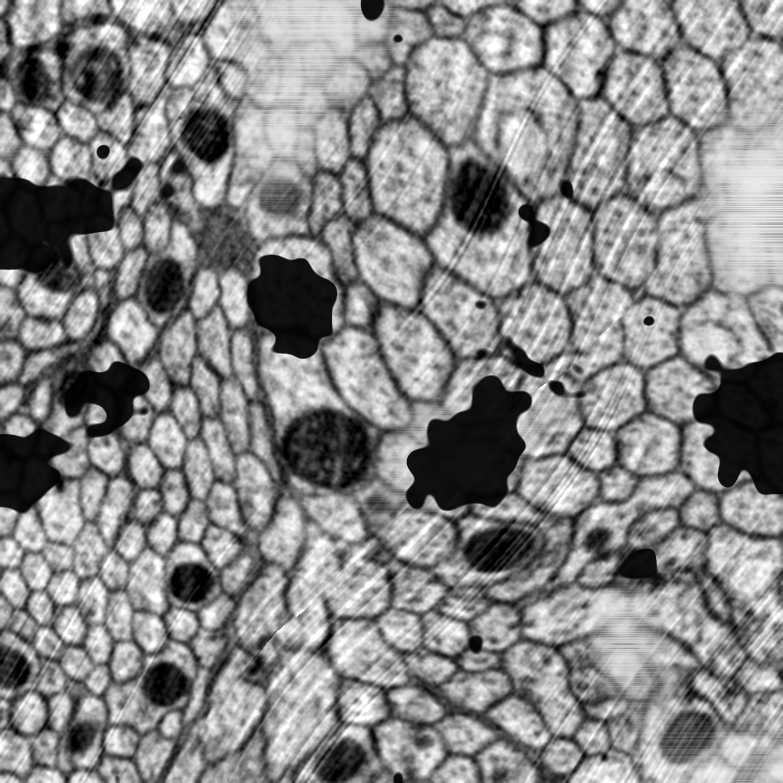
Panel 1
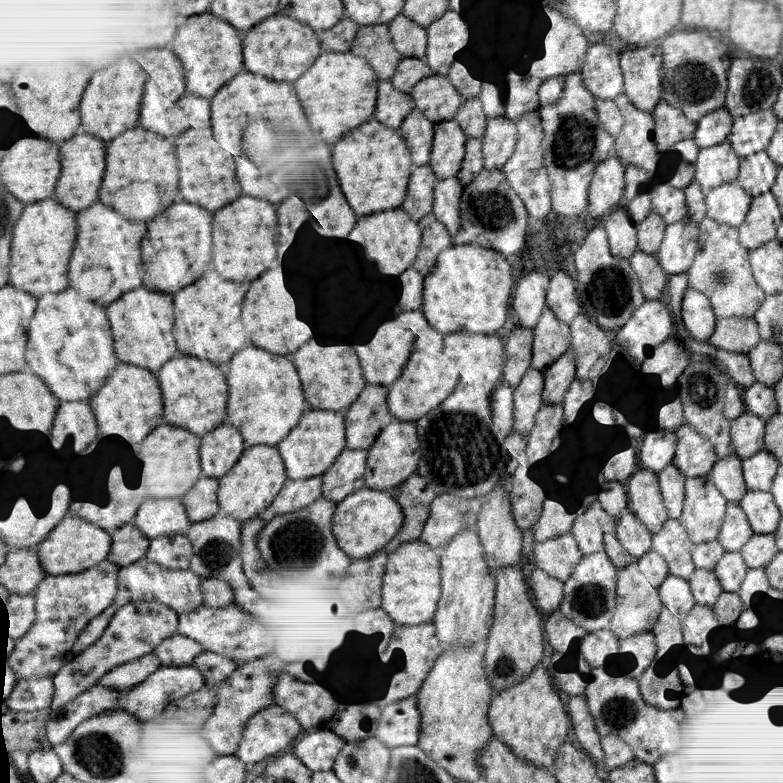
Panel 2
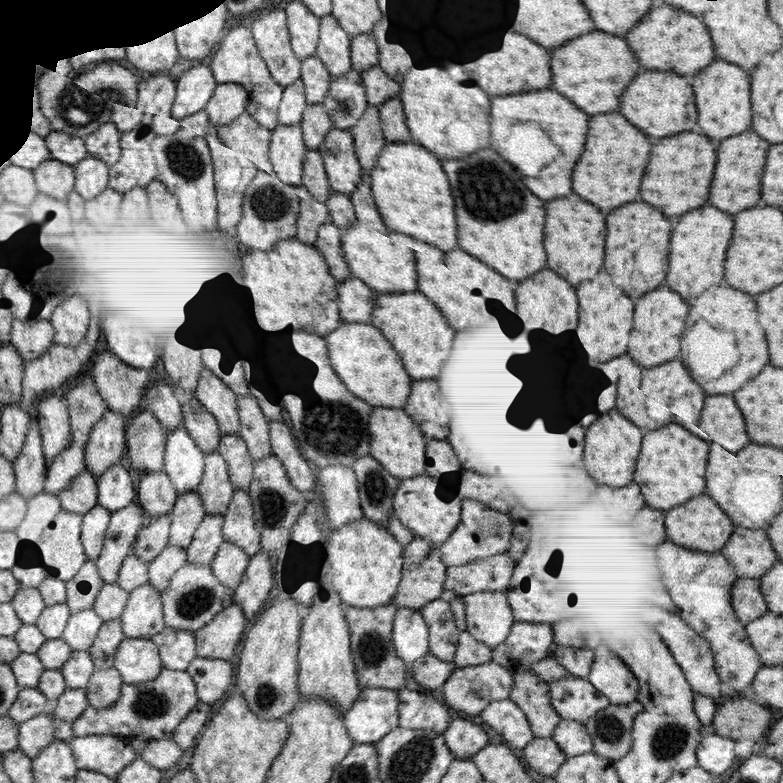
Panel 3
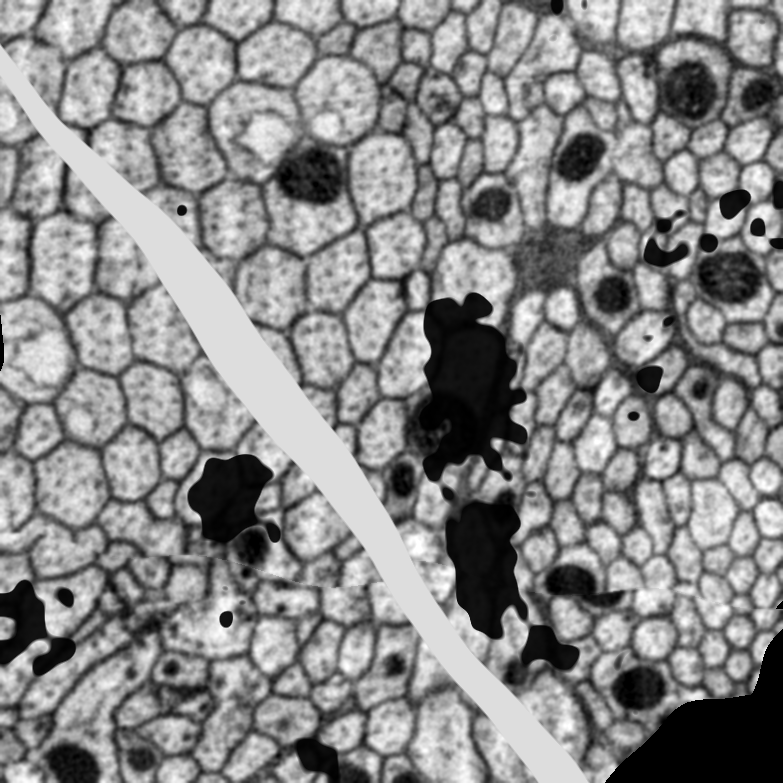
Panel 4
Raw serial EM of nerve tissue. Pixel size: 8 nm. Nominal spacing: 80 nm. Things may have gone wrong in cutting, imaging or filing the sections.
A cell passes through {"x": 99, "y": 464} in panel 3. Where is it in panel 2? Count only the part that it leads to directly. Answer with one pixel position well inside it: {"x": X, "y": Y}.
{"x": 667, "y": 412}

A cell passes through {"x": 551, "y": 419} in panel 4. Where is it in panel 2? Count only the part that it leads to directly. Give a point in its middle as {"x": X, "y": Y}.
{"x": 559, "y": 376}

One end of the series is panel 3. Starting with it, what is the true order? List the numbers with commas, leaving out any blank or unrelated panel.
3, 4, 1, 2

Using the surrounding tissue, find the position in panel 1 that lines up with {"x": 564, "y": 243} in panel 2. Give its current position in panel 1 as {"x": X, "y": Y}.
{"x": 206, "y": 231}

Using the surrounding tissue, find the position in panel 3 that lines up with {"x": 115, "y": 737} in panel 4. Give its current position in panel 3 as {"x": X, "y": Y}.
{"x": 630, "y": 707}

